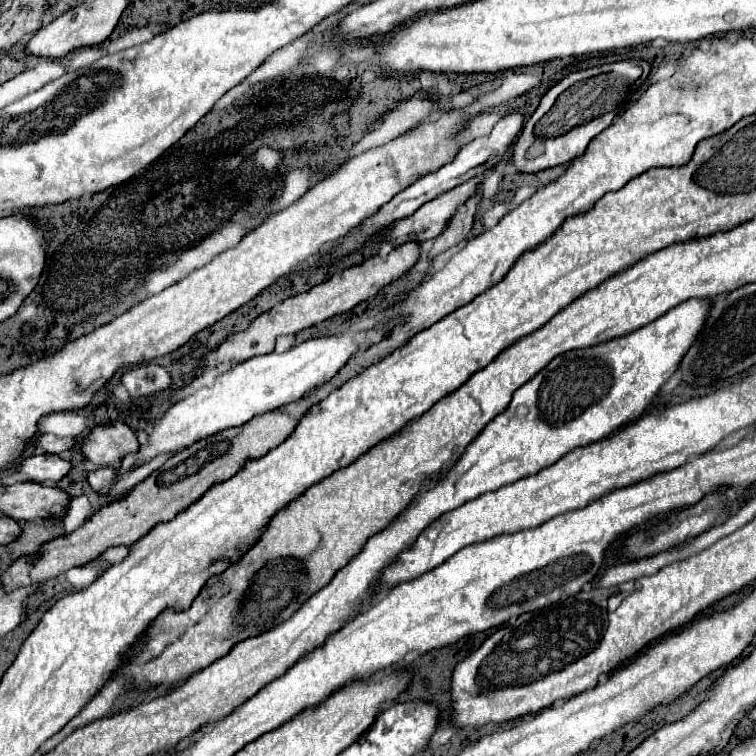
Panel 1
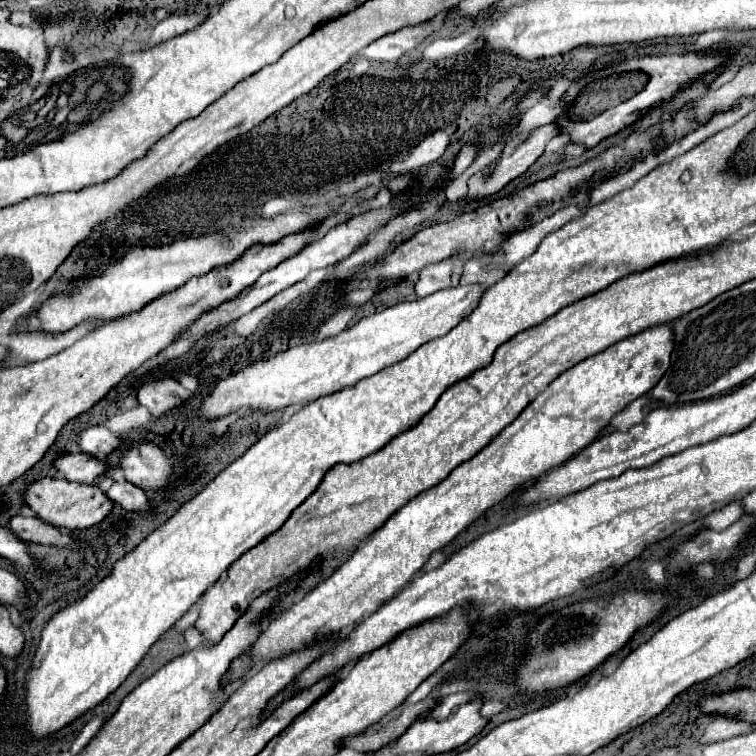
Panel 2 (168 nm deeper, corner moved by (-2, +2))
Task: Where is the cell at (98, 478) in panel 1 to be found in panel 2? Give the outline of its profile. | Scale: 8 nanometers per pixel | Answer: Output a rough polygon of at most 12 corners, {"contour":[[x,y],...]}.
{"contour":[[114,482],[106,496],[126,512],[150,510],[144,490]]}

